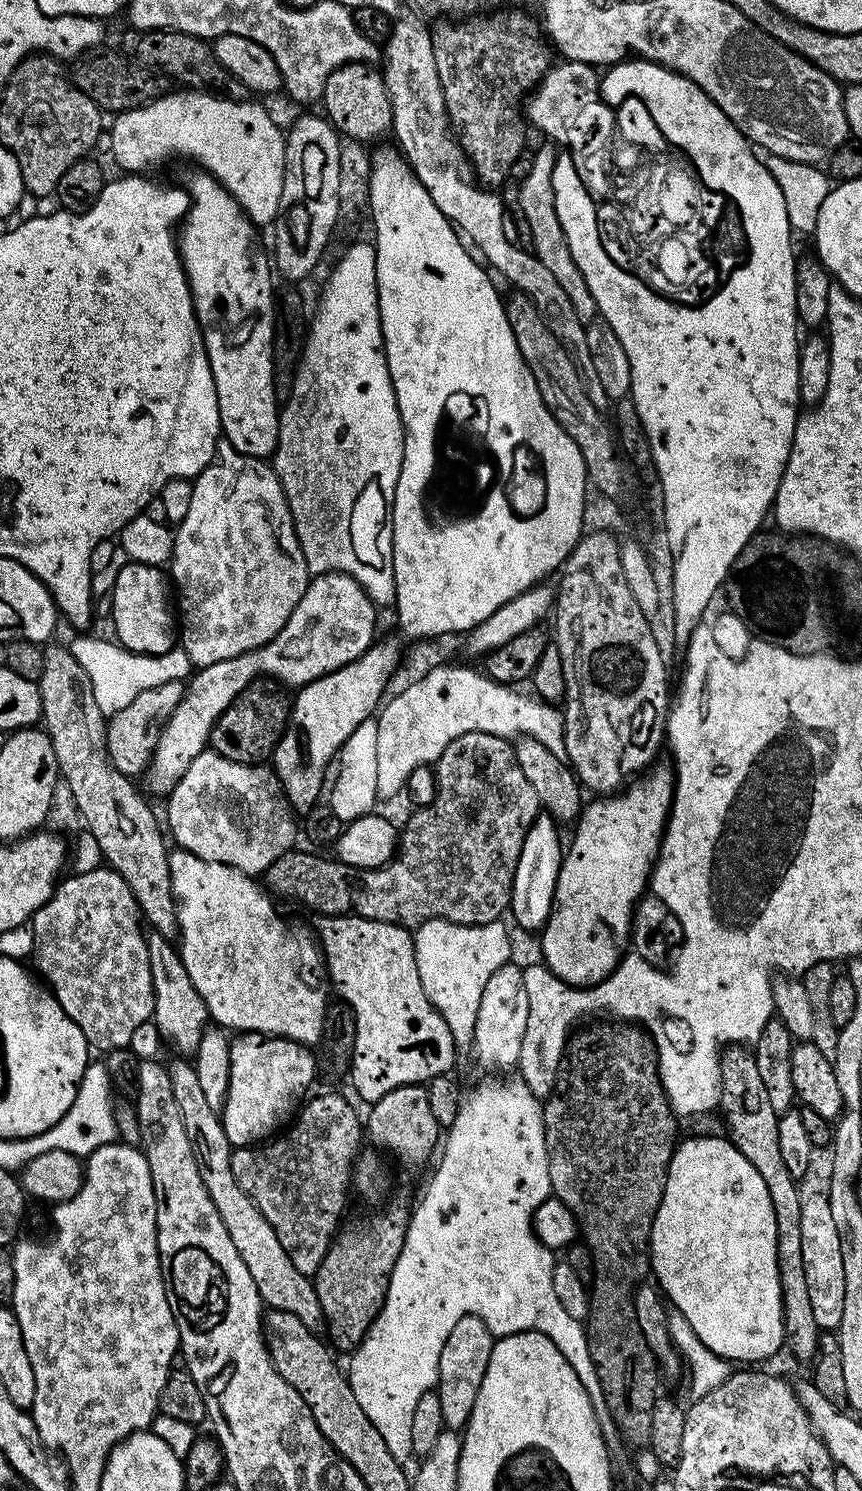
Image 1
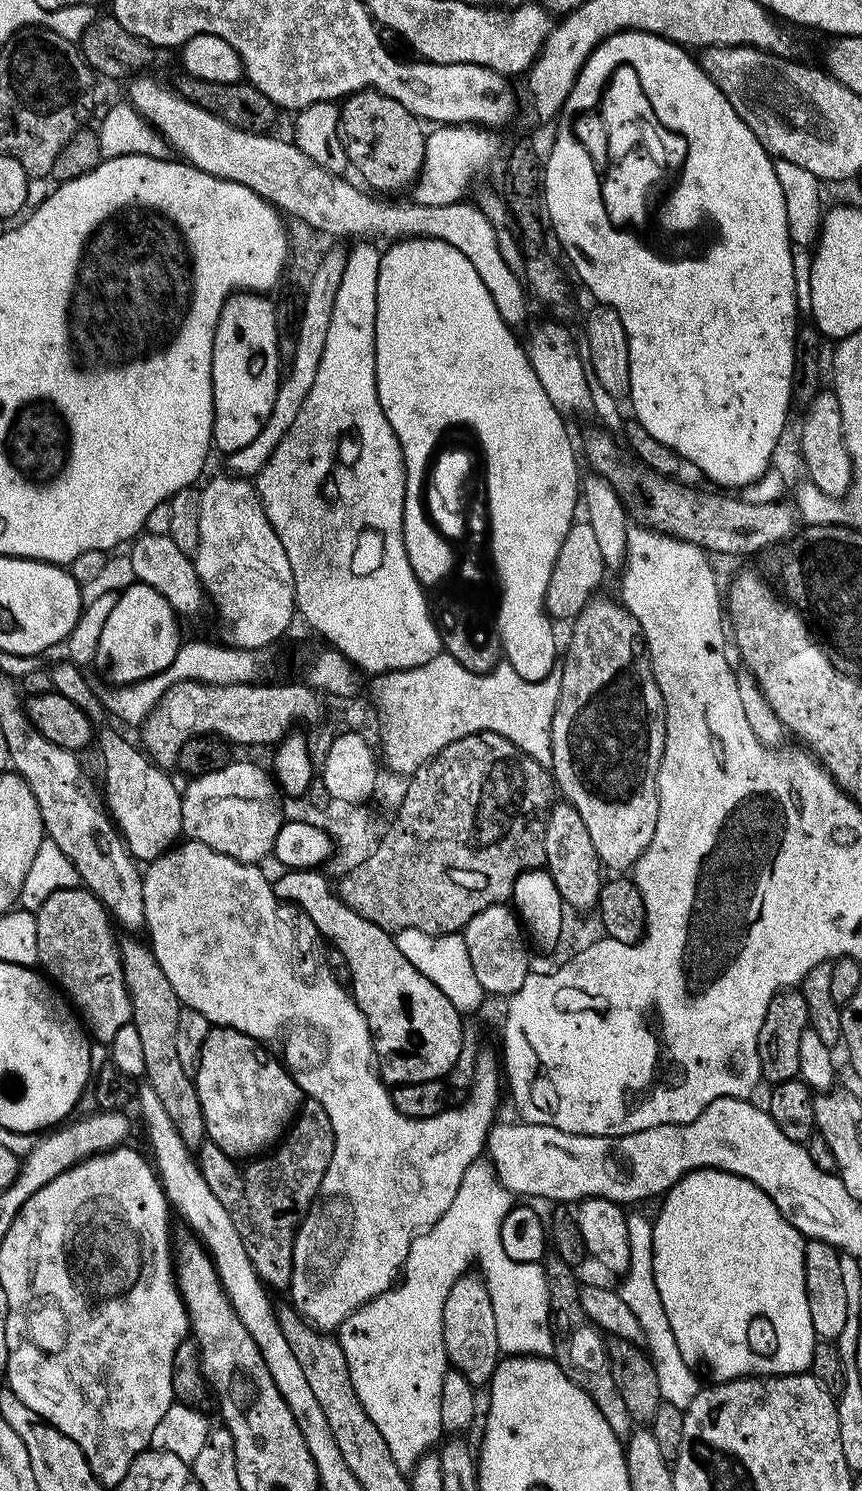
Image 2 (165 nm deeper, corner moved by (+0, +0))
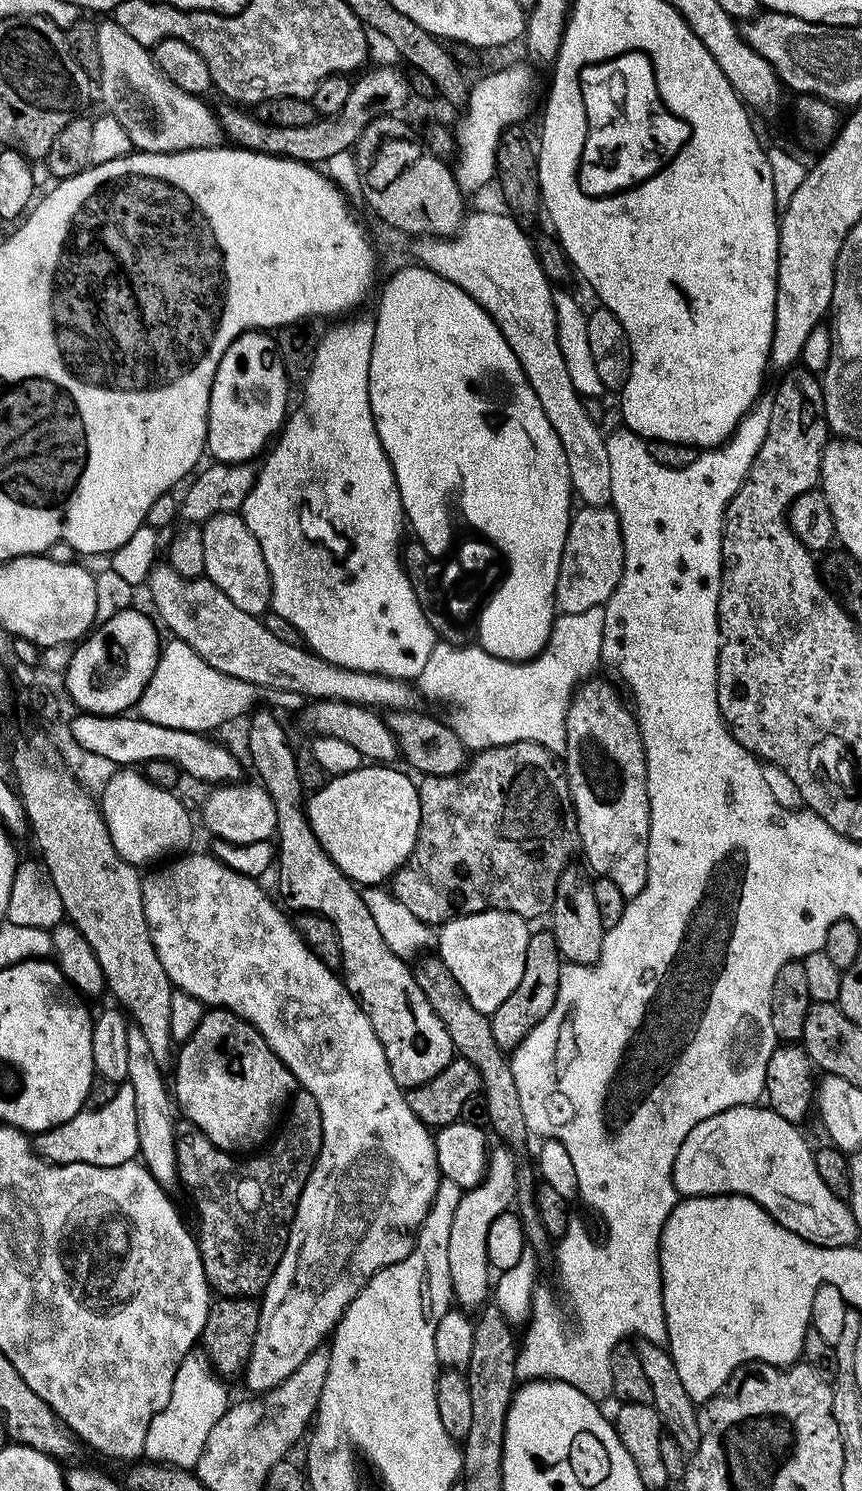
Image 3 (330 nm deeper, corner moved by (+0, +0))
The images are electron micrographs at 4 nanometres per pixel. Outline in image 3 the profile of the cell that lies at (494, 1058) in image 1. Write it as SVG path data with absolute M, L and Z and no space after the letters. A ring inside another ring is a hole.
M181 855L181 860L160 868L157 872L145 875L142 880L142 902L146 922L150 930L150 938L154 942L154 950L158 950L158 962L162 962L162 970L170 978L173 989L194 994L204 1005L213 1008L228 1008L235 1016L241 1016L249 1020L253 1026L260 1031L262 1038L278 1054L278 1058L292 1072L297 1085L303 1091L314 1094L314 1102L318 1102L318 1110L322 1114L322 1150L320 1157L316 1159L316 1165L312 1168L310 1178L300 1195L300 1201L296 1207L296 1213L292 1219L292 1225L288 1231L288 1245L282 1254L282 1262L272 1272L272 1277L267 1286L264 1287L262 1299L259 1301L260 1321L258 1322L258 1334L254 1334L254 1346L250 1350L248 1366L242 1373L242 1380L248 1383L249 1393L263 1394L272 1388L277 1388L310 1354L315 1348L321 1347L336 1331L342 1314L358 1298L358 1294L374 1278L374 1274L383 1268L389 1268L394 1262L402 1262L410 1254L414 1243L414 1233L419 1229L420 1224L426 1218L430 1206L434 1202L434 1194L438 1190L440 1181L440 1167L436 1157L436 1141L428 1125L423 1124L418 1117L410 1110L406 1099L405 1089L395 1084L394 1076L390 1066L387 1064L386 1054L382 1050L382 1042L378 1042L378 1034L374 1034L374 1026L370 1026L370 1018L360 1008L359 1002L350 994L343 979L336 976L312 953L312 948L307 939L300 935L295 923L280 913L281 905L275 899L271 900L257 881L251 876L243 876L218 862L215 856Z

